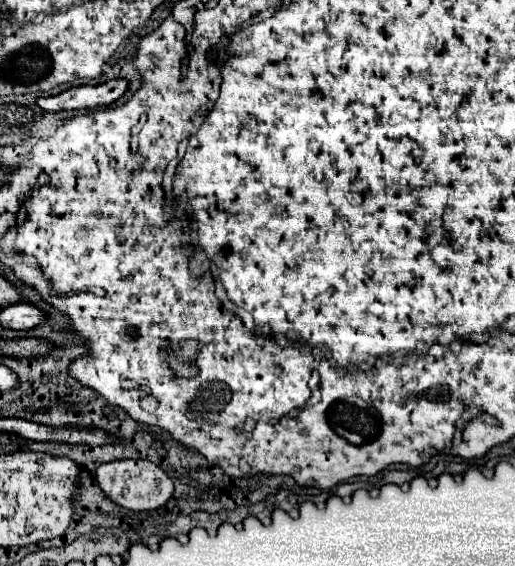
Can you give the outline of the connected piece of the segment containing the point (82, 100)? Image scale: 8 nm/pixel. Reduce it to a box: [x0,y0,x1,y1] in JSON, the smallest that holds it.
[36,79,128,111]

